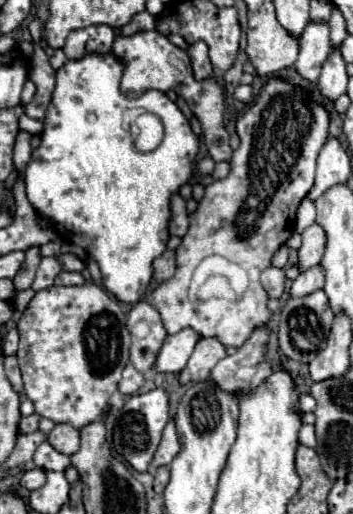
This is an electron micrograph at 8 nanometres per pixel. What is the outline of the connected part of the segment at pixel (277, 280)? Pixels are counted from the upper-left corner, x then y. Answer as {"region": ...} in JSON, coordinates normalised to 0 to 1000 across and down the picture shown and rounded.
{"region":[[[785,519],[751,523],[739,531],[739,554],[762,578],[790,582],[802,574],[802,562],[807,562],[807,527],[785,523]]]}

